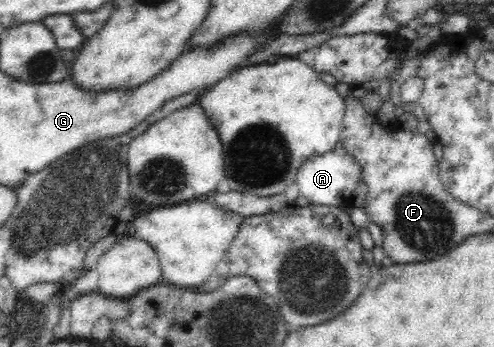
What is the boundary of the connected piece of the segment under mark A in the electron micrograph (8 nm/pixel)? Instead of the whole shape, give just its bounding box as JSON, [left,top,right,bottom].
[296,143,362,206]

